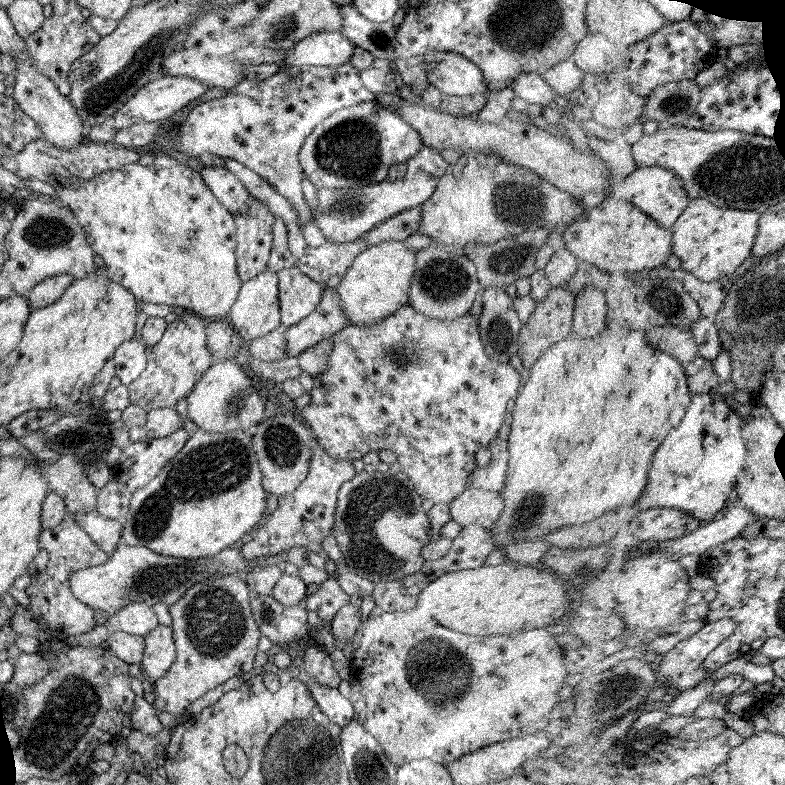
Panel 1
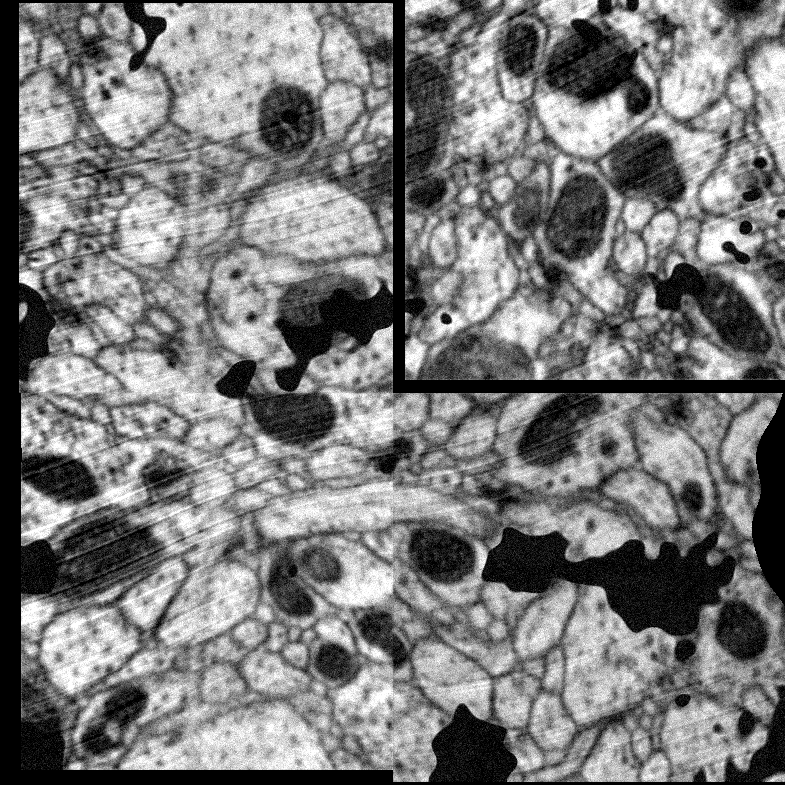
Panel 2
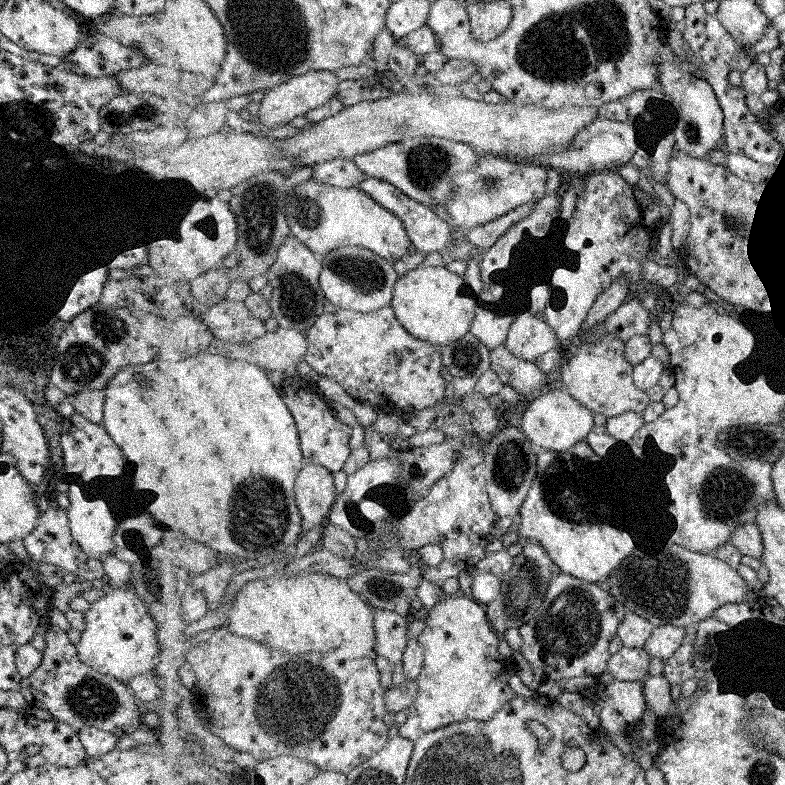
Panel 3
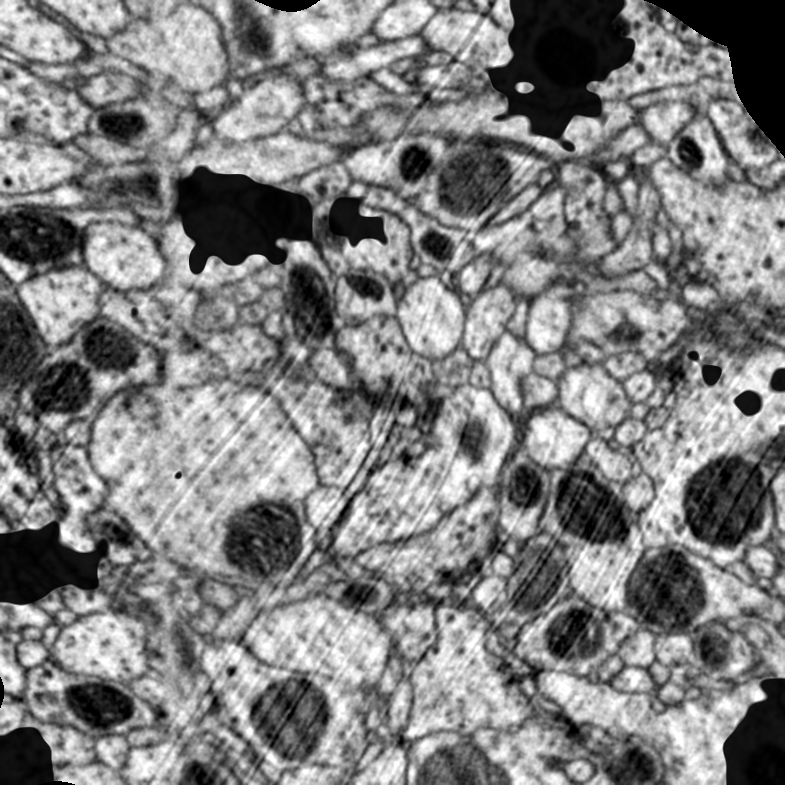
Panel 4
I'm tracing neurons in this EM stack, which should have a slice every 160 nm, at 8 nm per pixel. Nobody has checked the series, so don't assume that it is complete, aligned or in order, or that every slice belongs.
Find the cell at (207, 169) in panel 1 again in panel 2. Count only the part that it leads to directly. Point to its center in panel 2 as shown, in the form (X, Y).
(544, 627)

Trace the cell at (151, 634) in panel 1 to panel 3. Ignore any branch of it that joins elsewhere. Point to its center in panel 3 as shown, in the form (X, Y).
(629, 665)

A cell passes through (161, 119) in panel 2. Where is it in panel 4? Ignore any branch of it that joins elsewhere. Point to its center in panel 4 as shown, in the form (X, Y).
(79, 489)

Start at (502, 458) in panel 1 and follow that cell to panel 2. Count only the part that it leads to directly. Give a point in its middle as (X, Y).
(344, 57)

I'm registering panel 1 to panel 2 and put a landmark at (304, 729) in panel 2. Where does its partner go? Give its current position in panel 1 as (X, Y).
(529, 401)

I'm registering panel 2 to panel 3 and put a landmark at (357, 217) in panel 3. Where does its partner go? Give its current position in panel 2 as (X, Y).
(385, 585)

